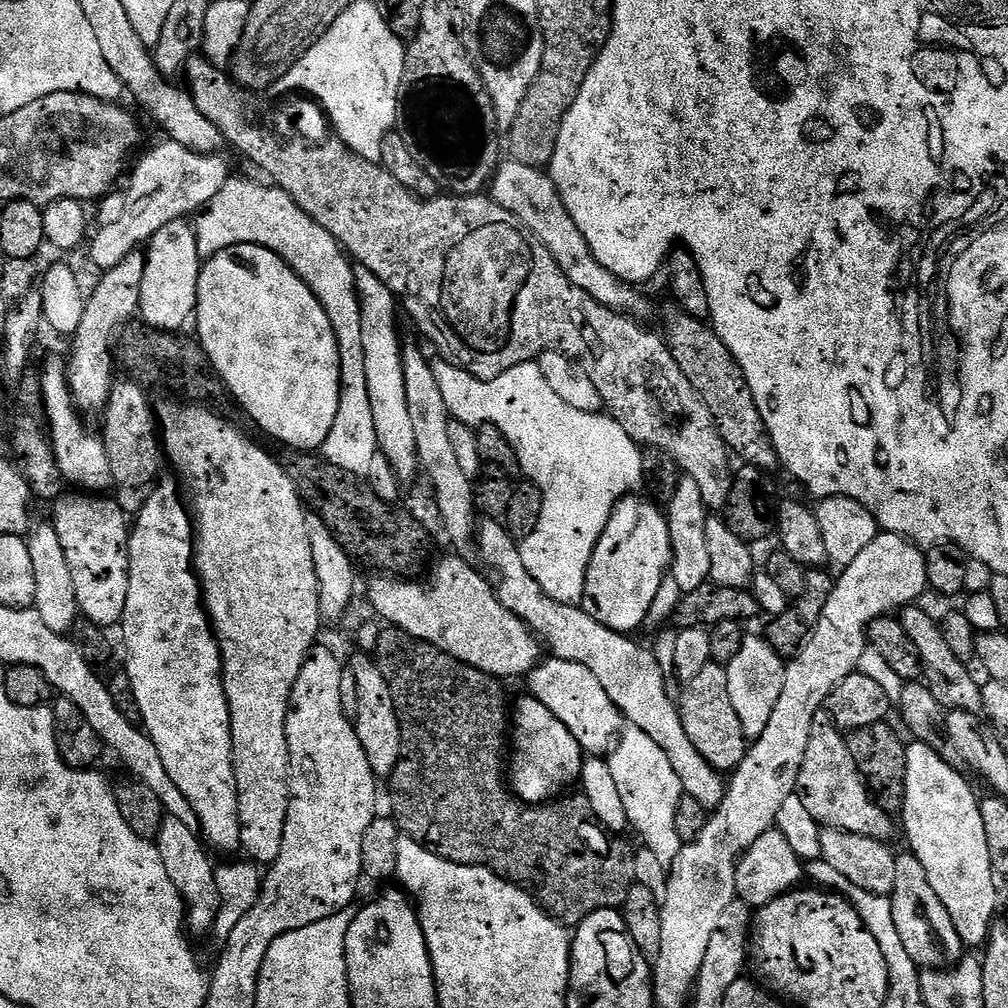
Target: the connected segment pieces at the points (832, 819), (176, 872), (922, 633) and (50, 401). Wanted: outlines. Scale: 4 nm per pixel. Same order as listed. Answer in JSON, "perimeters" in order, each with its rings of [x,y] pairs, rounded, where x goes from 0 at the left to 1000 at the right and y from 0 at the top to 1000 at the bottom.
{"perimeters":[[[[811,716],[806,721],[790,786],[810,816],[817,821],[833,821],[843,827],[855,827],[878,835],[884,834],[884,829],[891,825],[890,818],[889,821],[885,818],[886,811],[869,797],[860,774],[851,764],[847,752],[843,752],[838,727],[824,716]]],[[[164,809],[161,819],[153,831],[153,836],[161,855],[165,859],[165,867],[169,867],[169,875],[179,885],[185,902],[185,917],[194,925],[210,925],[214,920],[214,912],[218,906],[218,884],[214,878],[215,858],[210,857],[208,850],[202,846],[203,834],[188,819],[177,815],[177,812]]],[[[902,601],[892,608],[891,613],[895,621],[899,621],[899,629],[903,629],[903,634],[907,636],[907,641],[911,641],[911,649],[915,649],[917,658],[916,674],[924,683],[927,692],[938,704],[948,703],[950,705],[960,705],[971,707],[975,703],[973,683],[966,673],[962,673],[960,660],[946,651],[942,645],[941,638],[936,632],[936,625],[931,615],[921,607],[916,607],[913,601]]],[[[48,357],[40,369],[44,402],[48,408],[48,428],[52,438],[52,445],[58,458],[58,466],[62,466],[64,477],[68,481],[76,480],[76,485],[87,490],[103,490],[112,483],[109,454],[105,454],[105,442],[98,432],[86,429],[79,422],[80,410],[75,399],[67,388],[67,366],[64,358]]]]}

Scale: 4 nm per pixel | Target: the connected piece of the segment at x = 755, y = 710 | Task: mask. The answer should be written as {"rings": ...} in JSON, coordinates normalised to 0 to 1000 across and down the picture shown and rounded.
{"rings":[[[746,629],[739,630],[736,645],[732,645],[728,657],[720,660],[722,664],[722,680],[724,681],[724,696],[728,696],[728,705],[736,715],[736,724],[744,732],[752,731],[764,717],[764,708],[768,708],[768,700],[772,700],[772,691],[776,688],[776,677],[780,662],[779,652],[767,645],[761,634],[754,635]]]}

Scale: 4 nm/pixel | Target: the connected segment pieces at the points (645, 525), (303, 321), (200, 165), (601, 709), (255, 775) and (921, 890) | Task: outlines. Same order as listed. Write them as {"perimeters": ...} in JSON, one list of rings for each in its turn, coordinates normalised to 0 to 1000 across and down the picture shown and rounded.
{"perimeters":[[[[624,490],[611,499],[579,570],[579,606],[597,617],[597,621],[620,629],[627,629],[635,618],[642,616],[653,581],[664,570],[667,559],[662,511],[656,501],[654,504],[635,491]]],[[[237,242],[231,246],[220,248],[216,252],[205,255],[204,261],[198,268],[198,279],[195,282],[195,302],[192,313],[194,321],[193,332],[202,344],[203,351],[208,355],[210,365],[218,372],[223,386],[236,400],[242,404],[242,409],[263,429],[290,444],[298,444],[299,449],[306,450],[311,446],[320,445],[327,425],[331,421],[332,411],[335,410],[336,401],[336,349],[335,339],[332,338],[332,329],[328,326],[327,316],[323,309],[316,302],[306,282],[300,278],[275,251],[255,242]]],[[[162,141],[156,147],[151,147],[139,159],[139,164],[131,171],[131,180],[125,186],[125,212],[117,220],[112,220],[110,224],[104,226],[96,225],[91,238],[91,258],[99,265],[99,268],[106,268],[117,264],[121,256],[128,254],[131,249],[146,243],[148,238],[161,224],[174,218],[182,218],[189,212],[197,211],[220,188],[220,185],[228,177],[226,163],[221,159],[218,153],[206,154],[200,151],[194,151],[191,147],[186,147],[180,143]]],[[[544,653],[524,668],[522,678],[526,689],[538,696],[538,700],[542,700],[542,704],[546,704],[546,708],[550,708],[550,712],[554,712],[554,716],[558,716],[558,720],[562,720],[562,724],[573,732],[575,741],[584,751],[599,752],[607,746],[621,715],[609,696],[605,696],[605,688],[597,685],[597,677],[593,677],[593,673],[589,673],[581,661]]],[[[167,395],[163,402],[158,402],[157,405],[157,425],[161,430],[161,448],[173,463],[179,467],[178,475],[181,477],[182,487],[185,489],[186,499],[188,501],[188,511],[190,519],[192,521],[192,563],[194,564],[194,570],[198,576],[198,581],[202,589],[202,601],[206,608],[206,614],[210,616],[210,625],[214,629],[214,635],[218,639],[218,653],[220,656],[220,670],[222,672],[222,688],[226,693],[226,703],[228,704],[228,720],[230,721],[230,759],[232,760],[232,772],[234,773],[234,783],[236,784],[236,815],[238,816],[238,840],[244,846],[246,844],[245,852],[253,855],[258,859],[268,859],[276,851],[276,847],[280,844],[280,827],[284,827],[284,808],[286,807],[286,765],[288,764],[288,744],[286,743],[286,737],[284,736],[284,708],[286,707],[286,697],[288,696],[288,688],[292,685],[292,677],[296,677],[296,669],[300,665],[300,661],[304,657],[304,653],[310,647],[310,644],[314,642],[315,635],[313,630],[317,627],[319,622],[319,616],[317,613],[317,586],[315,585],[315,569],[312,565],[312,546],[310,545],[310,539],[308,538],[308,526],[306,525],[306,518],[308,515],[307,509],[304,510],[304,501],[301,496],[298,495],[298,487],[295,486],[293,478],[290,477],[289,467],[285,463],[282,464],[261,444],[258,440],[253,440],[244,430],[238,425],[233,425],[228,418],[222,413],[217,413],[214,409],[209,409],[209,404],[203,403],[198,399],[182,399],[178,401],[178,396]]],[[[904,843],[894,844],[889,851],[891,871],[887,875],[887,883],[883,890],[885,896],[884,924],[895,931],[903,950],[917,962],[940,962],[952,955],[958,944],[954,931],[950,931],[950,923],[946,923],[946,914],[942,912],[938,899],[935,899],[931,887],[923,879],[919,871],[919,863],[915,863],[915,855]]]]}

